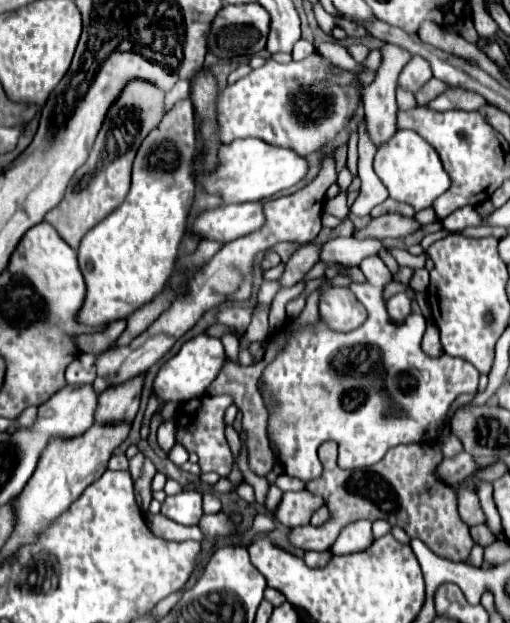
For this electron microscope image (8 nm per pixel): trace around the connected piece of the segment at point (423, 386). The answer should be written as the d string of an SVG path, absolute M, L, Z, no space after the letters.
M368 256L364 262L366 284L350 284L348 288L368 310L366 322L352 332L336 332L324 320L298 326L286 340L284 350L280 350L262 372L264 394L274 398L274 406L268 406L268 438L278 450L278 460L284 464L284 472L304 482L320 476L322 466L318 460L318 446L322 442L338 442L342 468L372 466L380 462L392 446L436 442L438 426L450 404L460 394L478 390L480 372L470 362L452 356L434 360L420 350L420 340L426 330L422 314L412 312L400 324L390 320L382 302L382 288L392 280L392 274L380 256Z

